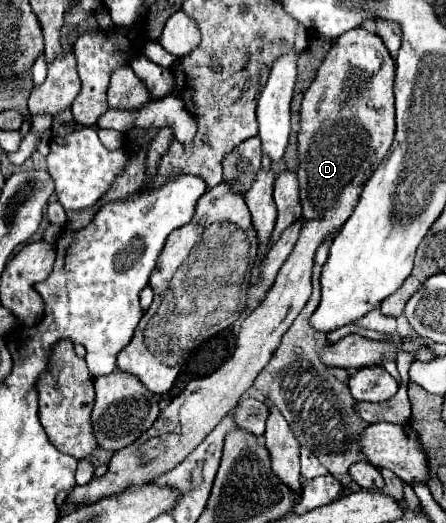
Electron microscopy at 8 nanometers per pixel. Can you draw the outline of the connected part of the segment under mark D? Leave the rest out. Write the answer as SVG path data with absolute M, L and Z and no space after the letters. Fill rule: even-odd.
M359 26L337 38L337 42L327 52L323 64L319 66L315 80L311 82L309 90L303 96L301 130L297 136L297 140L299 140L297 176L299 176L299 186L301 186L301 196L303 196L303 202L301 202L303 226L301 226L301 236L299 236L293 252L285 260L283 268L279 270L273 288L267 292L265 300L261 300L261 304L245 318L245 322L237 334L237 348L235 348L233 356L217 372L191 380L185 386L185 390L177 398L173 398L173 402L161 412L161 416L155 420L155 424L137 442L133 442L129 448L121 448L113 454L107 474L101 478L93 478L85 486L75 486L67 494L67 500L65 500L67 504L85 506L85 504L93 504L99 498L123 492L125 488L155 482L157 476L161 476L161 474L173 470L177 464L181 464L181 460L203 442L203 438L225 418L225 414L229 414L229 410L233 410L239 404L241 394L253 384L257 374L267 366L271 354L275 352L277 344L281 342L283 332L293 324L293 320L297 318L297 314L303 310L303 306L307 304L307 300L311 296L311 266L313 266L313 256L315 256L317 246L329 232L341 228L345 224L345 220L351 216L353 208L359 202L365 182L377 170L377 166L381 164L381 160L385 158L385 154L393 142L393 134L395 134L393 80L395 80L395 62L391 60L383 40L377 34L371 34ZM141 454L147 454L151 458L151 462L141 464L141 460L139 460Z

